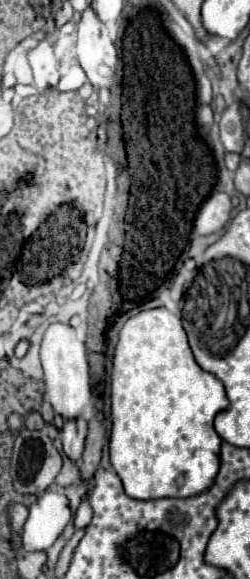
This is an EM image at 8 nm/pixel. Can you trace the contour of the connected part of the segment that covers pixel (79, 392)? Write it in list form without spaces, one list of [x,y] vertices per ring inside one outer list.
[[[62,323],[50,325],[42,339],[40,359],[42,359],[42,369],[44,369],[46,397],[54,413],[60,415],[64,421],[82,417],[84,407],[92,403],[92,383],[90,383],[86,347],[84,347],[84,341],[78,337],[76,329],[72,329],[70,325],[62,325]]]

